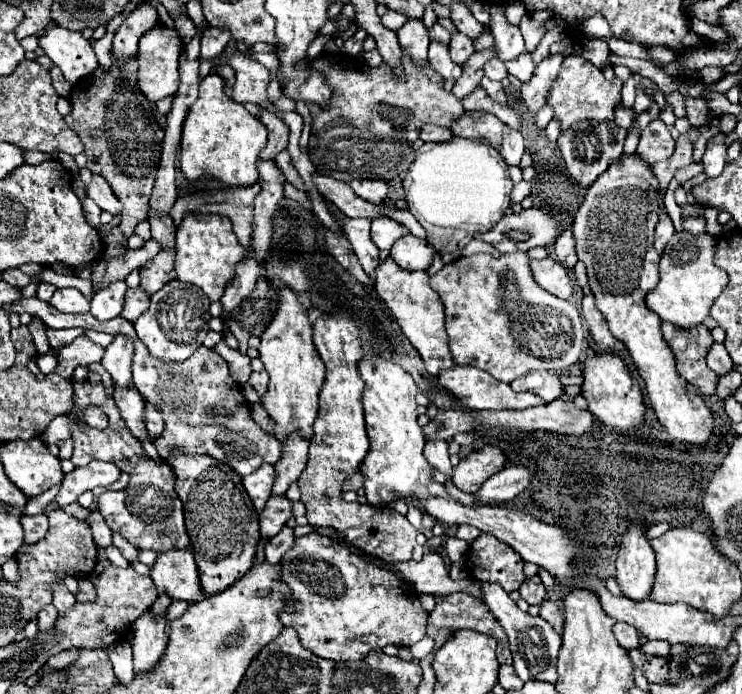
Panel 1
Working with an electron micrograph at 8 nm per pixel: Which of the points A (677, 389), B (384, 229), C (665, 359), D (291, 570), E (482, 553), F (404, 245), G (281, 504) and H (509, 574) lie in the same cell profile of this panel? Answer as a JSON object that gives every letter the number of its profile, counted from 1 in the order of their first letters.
{"A":1,"B":2,"C":1,"D":3,"E":4,"F":5,"G":6,"H":4}

